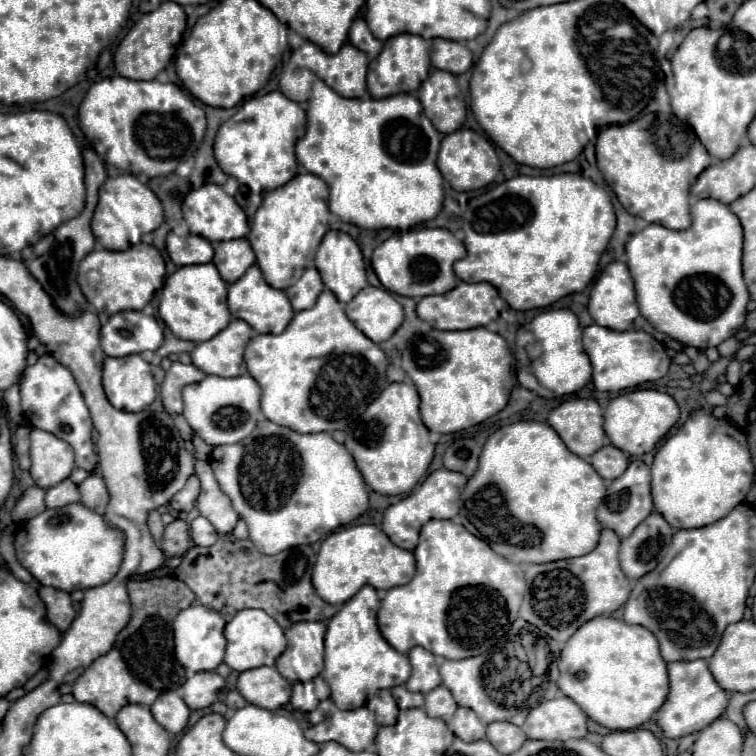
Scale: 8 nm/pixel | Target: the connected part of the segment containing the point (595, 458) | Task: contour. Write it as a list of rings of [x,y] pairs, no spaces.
[[[604,446],[590,456],[590,464],[604,480],[618,478],[628,468],[628,456],[616,446]]]

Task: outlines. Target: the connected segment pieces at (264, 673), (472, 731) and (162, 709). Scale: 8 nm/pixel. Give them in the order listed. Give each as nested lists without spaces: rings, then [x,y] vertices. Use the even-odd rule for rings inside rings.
[[[260,666],[240,672],[236,688],[246,702],[270,710],[288,704],[292,694],[292,684],[282,678],[274,666]]]
[[[458,708],[448,722],[448,728],[464,742],[482,740],[486,734],[486,724],[478,720],[478,716],[470,708]]]
[[[174,690],[160,694],[158,700],[150,706],[150,710],[152,716],[158,720],[158,724],[162,724],[172,734],[180,734],[188,724],[190,708],[182,700],[182,696]]]

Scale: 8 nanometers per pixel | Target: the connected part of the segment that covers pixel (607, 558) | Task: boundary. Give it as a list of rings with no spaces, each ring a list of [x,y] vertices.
[[[602,530],[598,546],[580,558],[556,560],[550,564],[526,566],[526,598],[520,606],[520,618],[534,624],[558,642],[566,642],[584,622],[612,614],[632,592],[632,582],[624,576],[618,562],[620,538],[612,530]]]

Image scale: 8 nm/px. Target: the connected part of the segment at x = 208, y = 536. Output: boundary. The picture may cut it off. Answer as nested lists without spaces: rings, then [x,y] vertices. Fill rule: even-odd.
[[[196,516],[190,524],[190,536],[194,540],[196,546],[212,546],[218,540],[218,532],[216,528],[204,518],[204,516]]]

